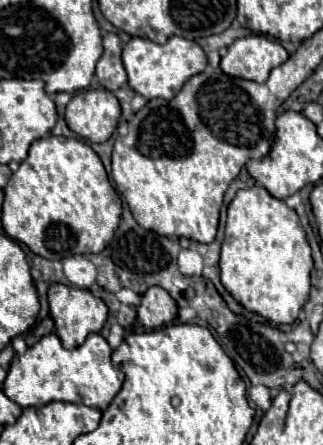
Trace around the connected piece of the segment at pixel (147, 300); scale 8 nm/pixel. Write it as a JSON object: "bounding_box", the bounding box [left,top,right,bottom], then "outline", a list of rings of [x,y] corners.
{"bounding_box":[136,286,178,328],"outline":[[[152,286],[142,294],[142,302],[136,308],[136,314],[142,326],[160,328],[160,326],[170,324],[176,318],[178,306],[164,288]]]}

